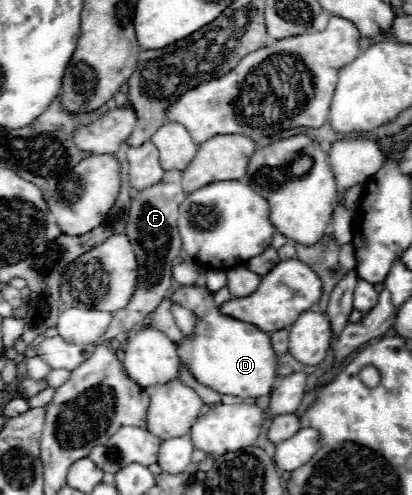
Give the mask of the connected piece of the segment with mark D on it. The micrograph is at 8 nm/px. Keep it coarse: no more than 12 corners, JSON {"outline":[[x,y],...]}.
{"outline":[[206,286],[172,304],[198,318],[178,344],[182,366],[218,394],[272,392],[266,332],[222,314]]}

